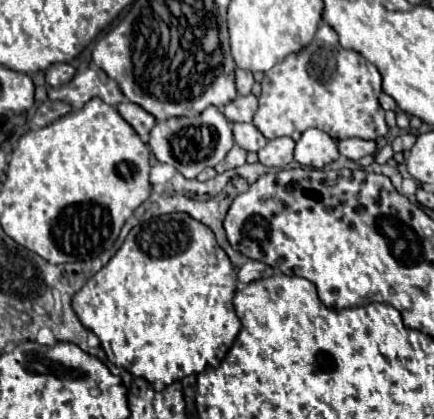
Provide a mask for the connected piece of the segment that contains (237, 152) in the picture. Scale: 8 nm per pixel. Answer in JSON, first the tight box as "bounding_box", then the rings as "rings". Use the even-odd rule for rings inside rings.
{"bounding_box":[215,145,245,173],"rings":[[[233,145],[233,149],[227,153],[227,157],[215,167],[217,169],[217,173],[223,173],[223,171],[227,171],[227,169],[233,169],[233,167],[241,167],[241,165],[245,165],[245,151],[239,147],[239,145]]]}

